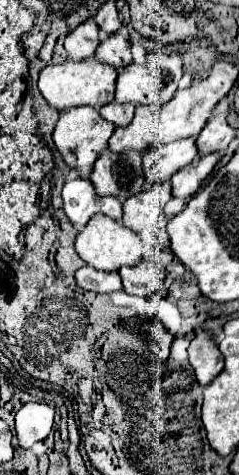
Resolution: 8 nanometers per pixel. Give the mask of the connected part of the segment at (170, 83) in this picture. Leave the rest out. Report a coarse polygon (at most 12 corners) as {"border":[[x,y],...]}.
{"border":[[182,51],[130,63],[116,101],[164,105],[182,79]]}

